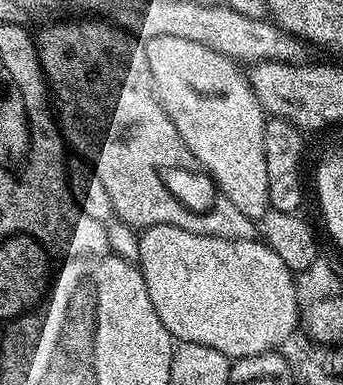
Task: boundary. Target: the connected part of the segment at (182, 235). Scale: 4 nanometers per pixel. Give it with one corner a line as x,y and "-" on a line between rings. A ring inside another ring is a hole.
174,225
146,227
139,232
139,236
140,257
138,266
146,281
146,293
150,293
150,301
154,305
154,313
158,313
158,321
162,321
162,325
166,325
166,329
171,333
173,340
180,343
210,345
210,349
218,349
218,353
222,353
230,361
235,361
242,357
254,357
258,353
283,348
283,343
295,333
296,327
298,331
298,324
302,319
302,302
296,294
294,273
286,265
286,261
282,261
282,257
278,257
278,253
274,253
274,249
270,249
259,238
234,241
213,235
190,233
190,229
178,229

